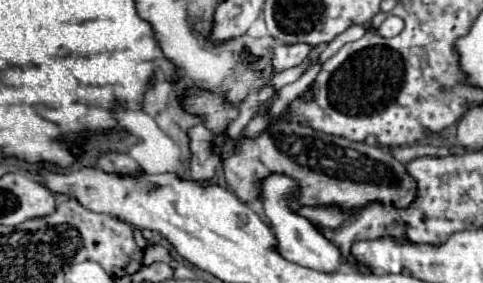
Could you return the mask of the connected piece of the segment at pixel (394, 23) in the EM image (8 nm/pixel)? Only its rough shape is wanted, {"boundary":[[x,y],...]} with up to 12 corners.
{"boundary":[[387,17],[377,31],[395,37],[403,31],[399,17]]}

